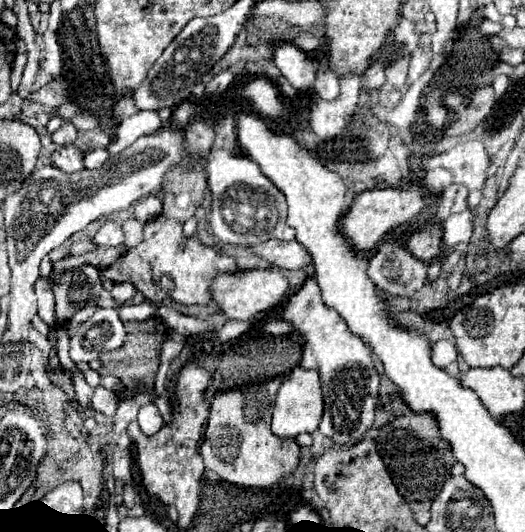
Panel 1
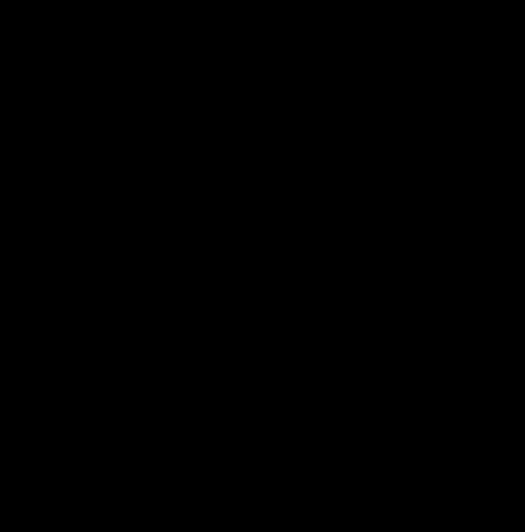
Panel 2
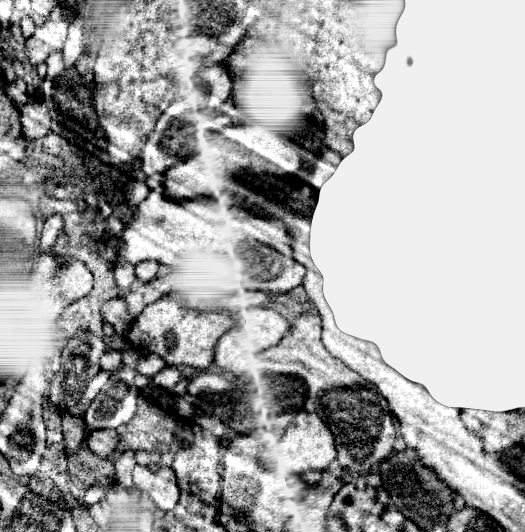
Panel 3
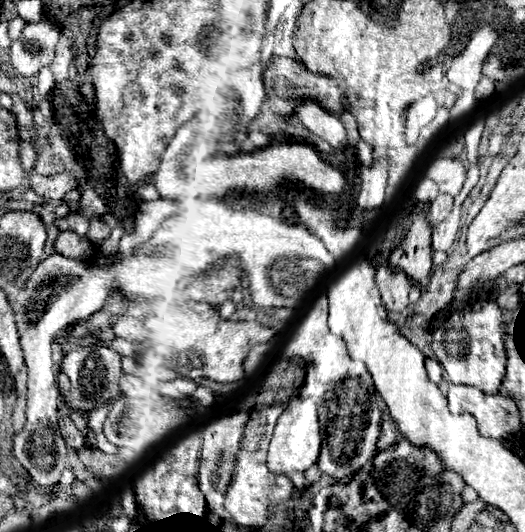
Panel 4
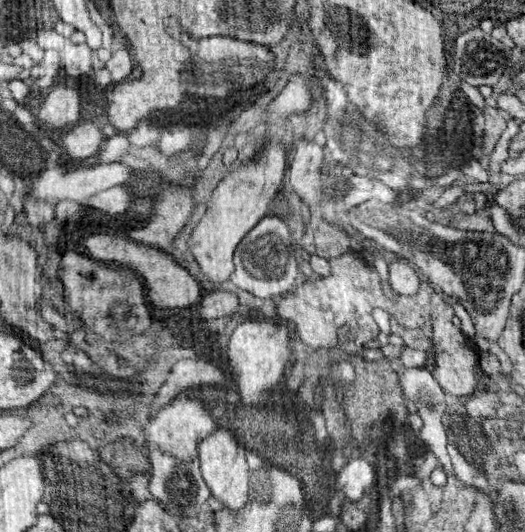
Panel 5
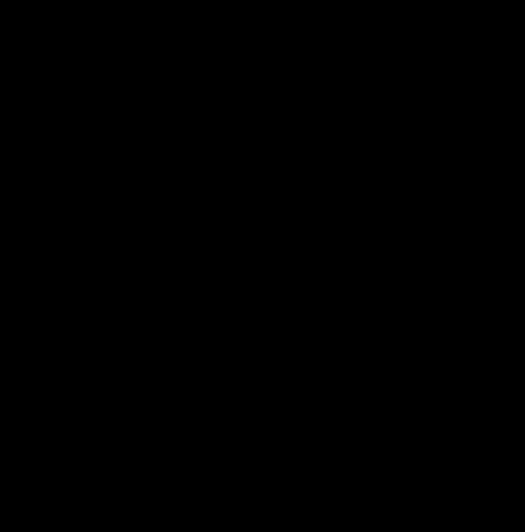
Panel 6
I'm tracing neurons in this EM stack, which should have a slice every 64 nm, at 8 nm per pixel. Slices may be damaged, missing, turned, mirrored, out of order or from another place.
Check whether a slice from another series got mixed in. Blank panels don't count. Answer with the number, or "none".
none

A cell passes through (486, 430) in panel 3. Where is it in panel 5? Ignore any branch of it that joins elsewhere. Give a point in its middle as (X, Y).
(0, 433)

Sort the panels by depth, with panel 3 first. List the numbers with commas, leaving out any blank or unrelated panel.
3, 4, 1, 5

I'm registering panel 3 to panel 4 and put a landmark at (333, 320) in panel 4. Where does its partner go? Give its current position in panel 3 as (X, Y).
(330, 343)

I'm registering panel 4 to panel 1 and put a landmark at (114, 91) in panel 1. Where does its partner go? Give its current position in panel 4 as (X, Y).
(126, 175)

